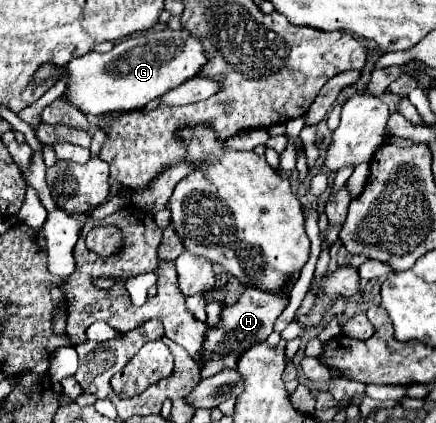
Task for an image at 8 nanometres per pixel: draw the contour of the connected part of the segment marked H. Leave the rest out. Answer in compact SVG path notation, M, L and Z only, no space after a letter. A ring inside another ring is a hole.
M247 287L241 299L223 309L223 317L217 329L207 331L207 343L203 345L203 363L201 363L201 377L211 377L221 369L231 369L239 361L239 355L247 351L247 347L265 341L267 335L273 331L275 319L283 313L289 305L289 291L261 291L255 287Z

